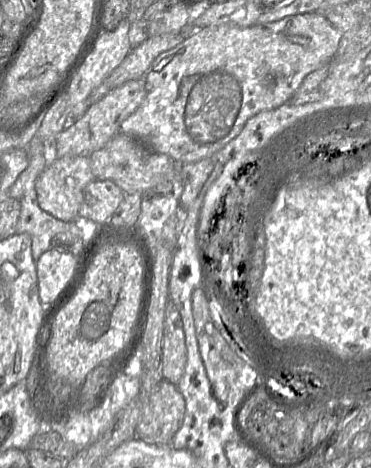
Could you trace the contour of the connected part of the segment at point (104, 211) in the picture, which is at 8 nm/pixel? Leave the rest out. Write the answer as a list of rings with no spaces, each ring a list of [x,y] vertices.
[[[96,178],[83,191],[79,216],[105,227],[124,196],[125,192],[113,181]]]

